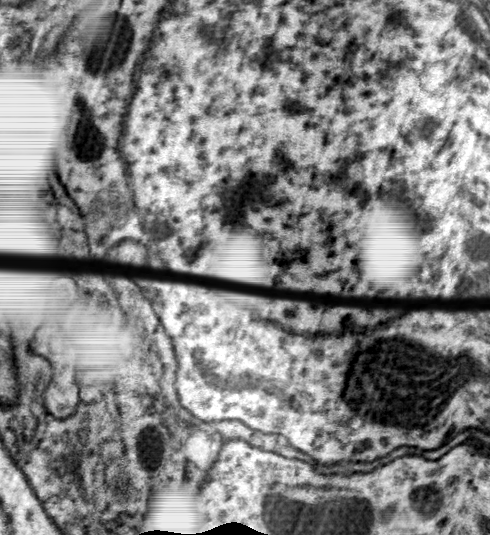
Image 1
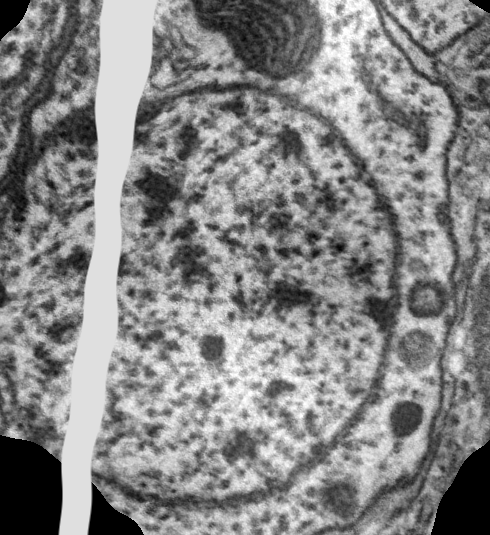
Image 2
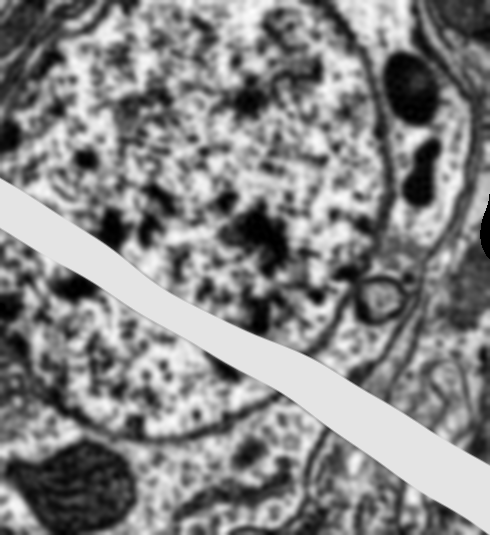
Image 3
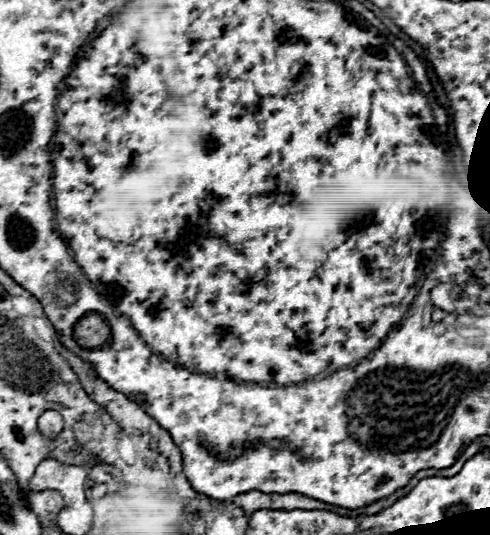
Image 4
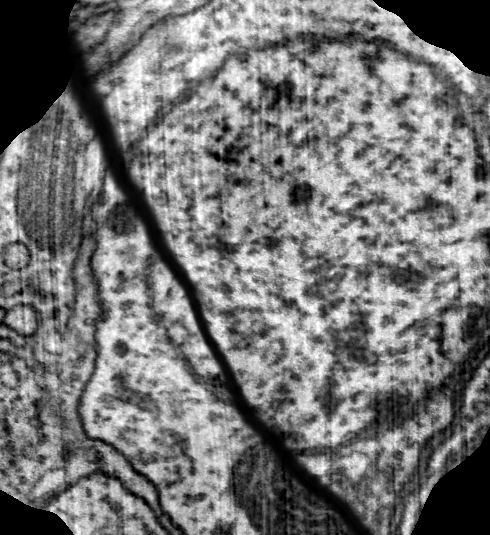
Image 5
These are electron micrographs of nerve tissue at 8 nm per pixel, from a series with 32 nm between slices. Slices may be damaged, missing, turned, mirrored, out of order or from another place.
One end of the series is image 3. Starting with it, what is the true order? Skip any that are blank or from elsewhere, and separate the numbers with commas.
3, 1, 4, 2, 5

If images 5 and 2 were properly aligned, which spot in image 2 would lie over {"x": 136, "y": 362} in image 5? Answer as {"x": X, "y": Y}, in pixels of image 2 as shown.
{"x": 403, "y": 160}

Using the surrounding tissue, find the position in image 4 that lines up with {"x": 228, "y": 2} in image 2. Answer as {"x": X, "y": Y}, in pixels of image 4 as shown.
{"x": 448, "y": 391}

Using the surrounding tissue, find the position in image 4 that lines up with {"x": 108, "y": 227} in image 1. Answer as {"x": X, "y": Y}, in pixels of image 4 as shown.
{"x": 66, "y": 305}

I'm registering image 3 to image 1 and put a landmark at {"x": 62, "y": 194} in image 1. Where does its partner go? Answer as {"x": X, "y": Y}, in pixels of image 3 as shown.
{"x": 447, "y": 237}

